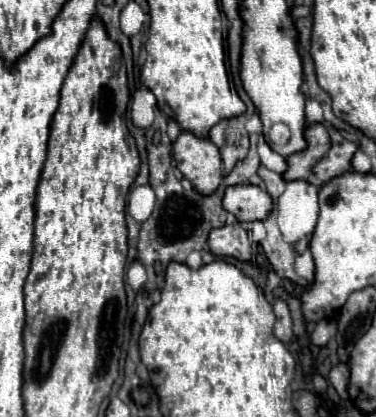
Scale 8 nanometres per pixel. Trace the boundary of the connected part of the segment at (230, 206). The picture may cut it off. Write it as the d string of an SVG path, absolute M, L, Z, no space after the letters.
M231 185L225 189L223 207L241 223L257 219L263 221L273 209L273 201L269 193L259 185Z

